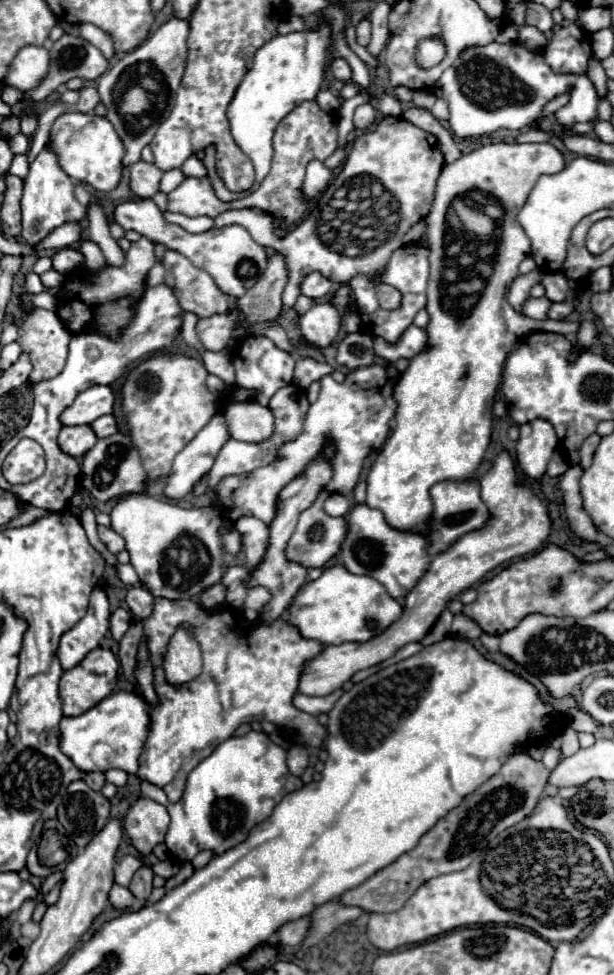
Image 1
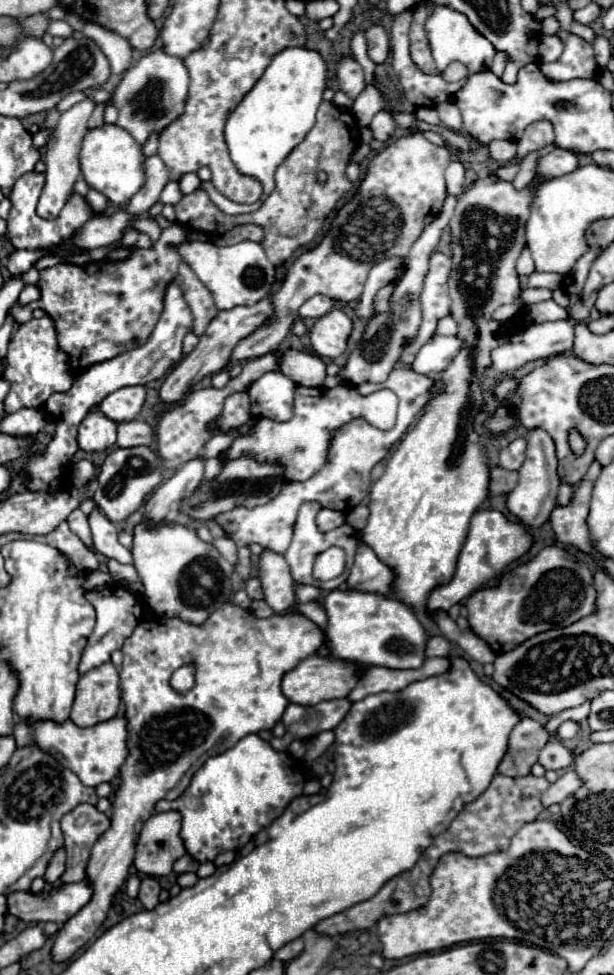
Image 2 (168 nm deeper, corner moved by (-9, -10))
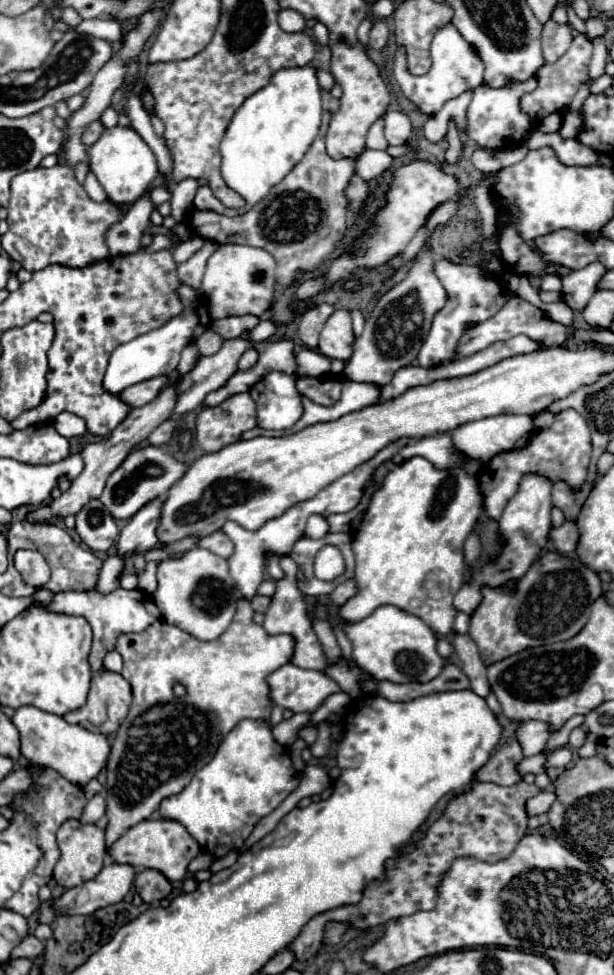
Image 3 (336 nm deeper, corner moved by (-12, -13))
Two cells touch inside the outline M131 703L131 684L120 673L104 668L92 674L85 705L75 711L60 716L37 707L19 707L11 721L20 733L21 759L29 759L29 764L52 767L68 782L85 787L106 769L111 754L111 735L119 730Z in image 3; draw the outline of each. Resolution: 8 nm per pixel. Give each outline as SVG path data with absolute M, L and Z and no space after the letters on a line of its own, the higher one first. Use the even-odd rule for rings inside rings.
M104 668L102 671L92 674L85 705L62 716L67 723L81 725L81 727L91 731L91 733L103 733L111 736L119 730L121 722L127 717L131 703L131 684L120 673L105 670Z
M19 707L14 714L11 721L20 733L21 759L29 759L27 763L52 767L68 782L79 787L85 787L106 769L111 754L111 736L91 733L81 725L67 723L63 716L46 713L37 707Z

